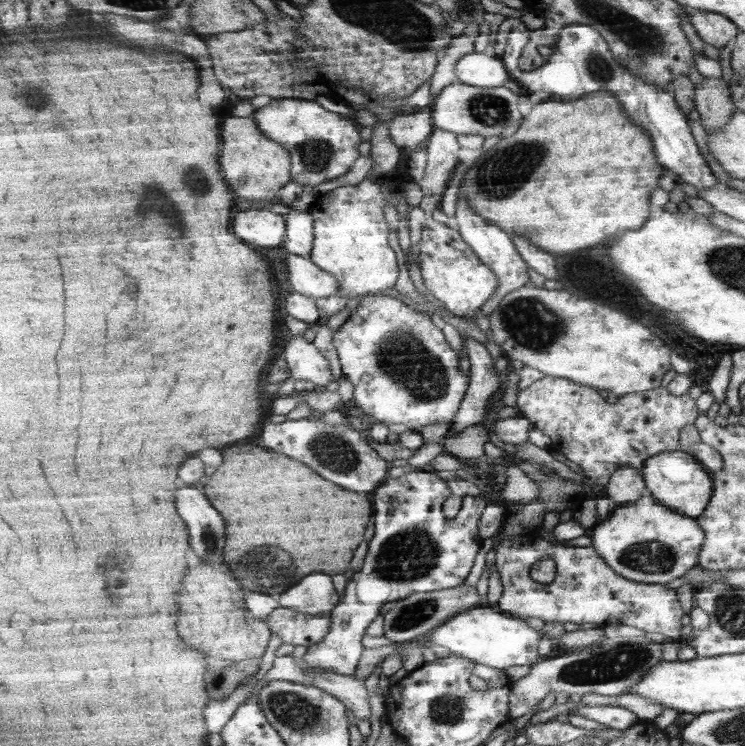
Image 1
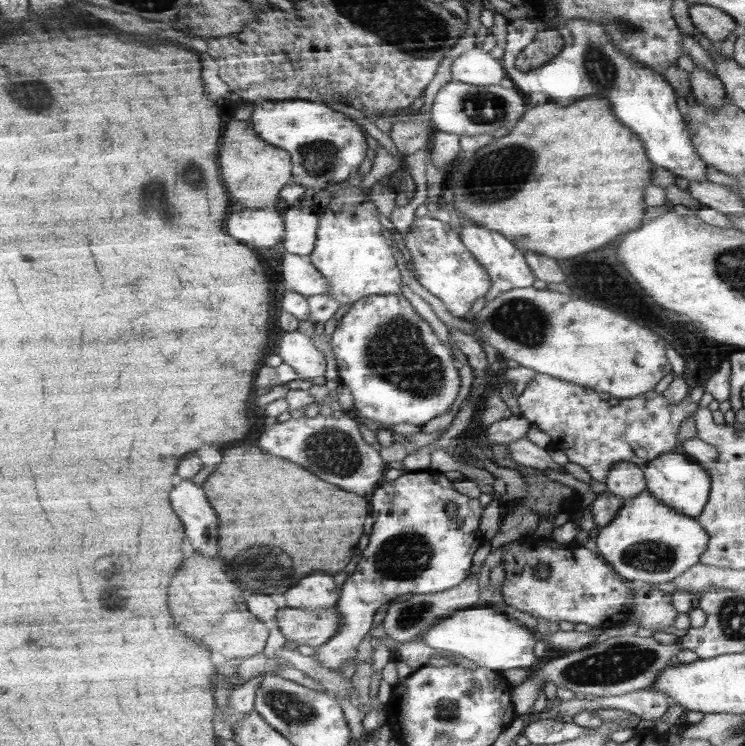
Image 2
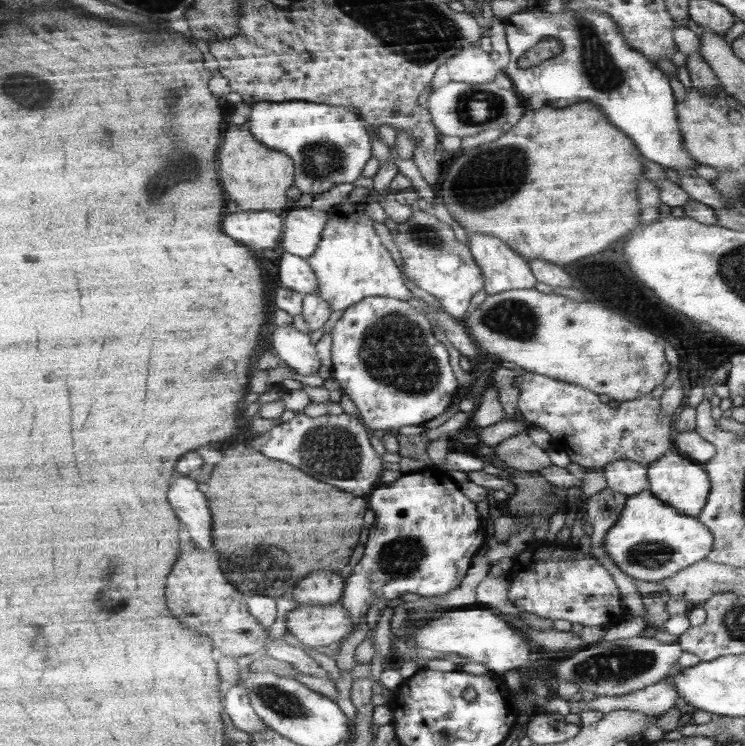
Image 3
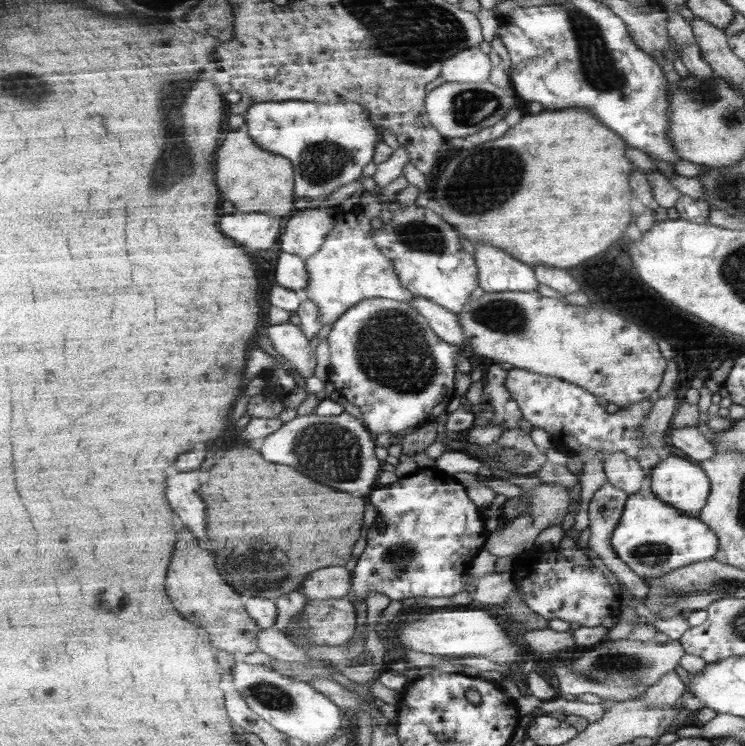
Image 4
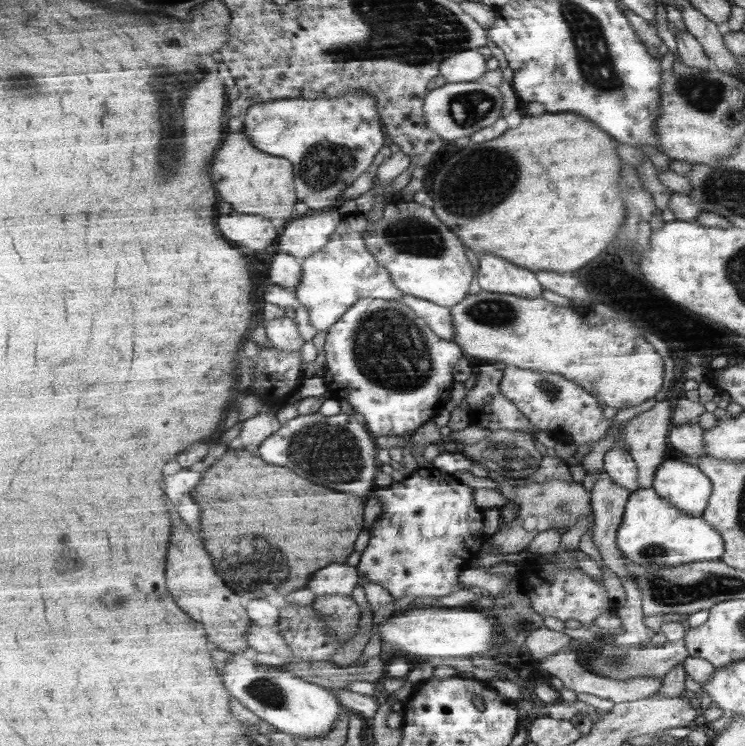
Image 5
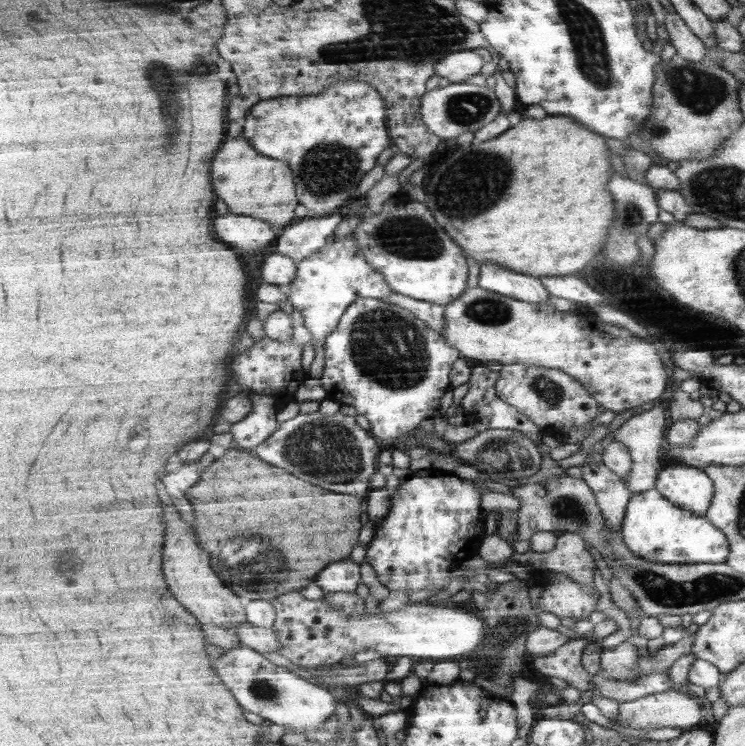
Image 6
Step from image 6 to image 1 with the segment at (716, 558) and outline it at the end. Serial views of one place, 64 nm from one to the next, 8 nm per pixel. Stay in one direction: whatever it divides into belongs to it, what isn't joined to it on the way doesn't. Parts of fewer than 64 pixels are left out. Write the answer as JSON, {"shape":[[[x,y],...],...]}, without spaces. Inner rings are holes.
{"shape":[[[647,495],[636,502],[621,505],[611,514],[608,520],[599,522],[598,526],[590,531],[592,546],[605,559],[609,566],[618,574],[631,581],[646,584],[667,585],[672,580],[683,578],[693,567],[699,565],[701,550],[705,542],[705,529],[697,519],[688,515],[678,514],[667,506],[660,504],[654,496]]]}

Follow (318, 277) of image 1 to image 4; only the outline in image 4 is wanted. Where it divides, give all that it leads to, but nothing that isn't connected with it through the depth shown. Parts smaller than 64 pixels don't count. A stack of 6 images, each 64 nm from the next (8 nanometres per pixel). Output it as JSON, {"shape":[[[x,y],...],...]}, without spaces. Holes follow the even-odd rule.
{"shape":[[[280,251],[280,254],[275,265],[275,283],[295,292],[305,290],[311,279],[306,260],[285,251]]]}

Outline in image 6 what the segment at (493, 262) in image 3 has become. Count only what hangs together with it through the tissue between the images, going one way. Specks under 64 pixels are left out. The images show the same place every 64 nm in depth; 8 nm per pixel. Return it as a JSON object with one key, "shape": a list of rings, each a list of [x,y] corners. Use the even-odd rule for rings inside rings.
{"shape":[[[491,262],[480,266],[479,286],[525,302],[539,303],[549,300],[549,291],[540,278],[507,270]]]}

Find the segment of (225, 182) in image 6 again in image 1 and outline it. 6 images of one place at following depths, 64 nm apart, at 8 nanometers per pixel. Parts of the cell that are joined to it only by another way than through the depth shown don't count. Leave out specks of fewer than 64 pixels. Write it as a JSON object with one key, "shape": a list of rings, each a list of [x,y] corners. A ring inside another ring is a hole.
{"shape":[[[231,114],[222,121],[221,138],[221,166],[235,195],[253,200],[255,204],[262,202],[268,207],[275,207],[279,190],[292,181],[292,154],[289,150],[265,135],[254,117],[241,118]]]}

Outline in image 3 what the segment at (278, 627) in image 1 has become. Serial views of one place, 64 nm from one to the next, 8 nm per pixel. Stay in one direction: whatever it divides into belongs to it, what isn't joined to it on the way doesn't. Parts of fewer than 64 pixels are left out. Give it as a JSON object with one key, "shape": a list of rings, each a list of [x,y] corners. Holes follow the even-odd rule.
{"shape":[[[343,601],[327,605],[301,605],[287,614],[287,632],[300,641],[301,646],[321,648],[343,642],[353,632],[353,617],[349,616]]]}

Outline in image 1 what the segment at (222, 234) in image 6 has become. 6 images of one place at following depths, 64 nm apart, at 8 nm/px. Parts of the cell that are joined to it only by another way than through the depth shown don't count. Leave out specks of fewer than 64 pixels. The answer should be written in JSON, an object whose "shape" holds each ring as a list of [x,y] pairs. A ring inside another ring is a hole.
{"shape":[[[247,209],[233,216],[233,232],[250,246],[277,248],[287,238],[288,222],[283,209]]]}

